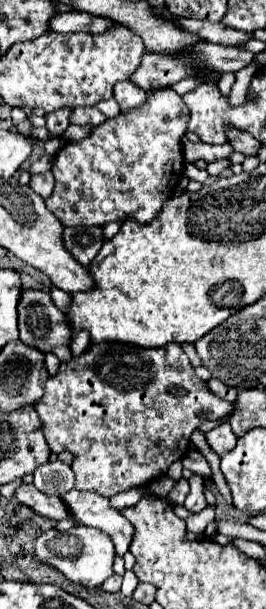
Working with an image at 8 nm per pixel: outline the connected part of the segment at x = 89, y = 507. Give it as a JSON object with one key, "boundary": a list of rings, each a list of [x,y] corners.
{"boundary":[[[70,490],[60,498],[70,508],[70,514],[78,524],[92,526],[100,532],[110,534],[118,556],[124,556],[128,552],[128,544],[134,536],[134,526],[116,508],[110,506],[106,496],[98,496],[96,492]]]}

